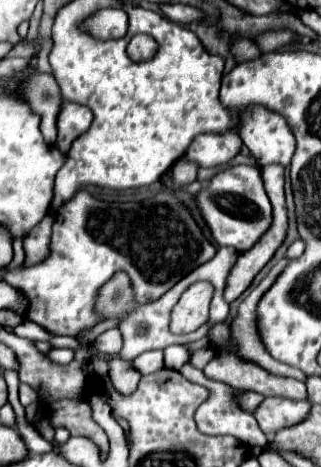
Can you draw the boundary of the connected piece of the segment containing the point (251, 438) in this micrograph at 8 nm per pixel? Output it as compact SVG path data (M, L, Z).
M190 363L188 365L184 365L182 369L180 369L180 373L188 379L188 381L192 381L192 383L198 383L198 385L204 385L206 389L210 389L210 397L208 397L208 401L204 401L200 407L198 407L198 411L196 411L196 425L198 425L198 431L200 433L204 433L204 435L234 435L236 439L240 439L240 441L248 441L248 445L252 445L252 447L266 447L266 443L268 443L268 437L262 433L262 429L258 427L258 421L250 415L250 413L246 413L246 411L242 411L238 405L236 405L236 401L232 401L234 399L234 395L232 393L236 393L232 387L228 387L228 385L224 385L224 383L216 383L216 381L208 381L208 377L200 371L200 369L194 369Z

